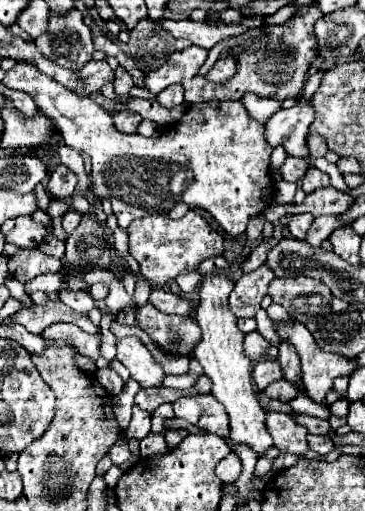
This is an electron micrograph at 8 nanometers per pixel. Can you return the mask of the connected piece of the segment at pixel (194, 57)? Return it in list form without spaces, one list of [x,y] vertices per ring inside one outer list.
[[[191,45],[183,51],[175,51],[163,67],[159,67],[151,73],[145,73],[143,87],[147,91],[151,91],[153,95],[159,95],[165,87],[181,83],[183,79],[191,79],[203,67],[203,63],[207,61],[207,55],[209,55],[209,51],[203,47],[197,47],[197,45]]]

